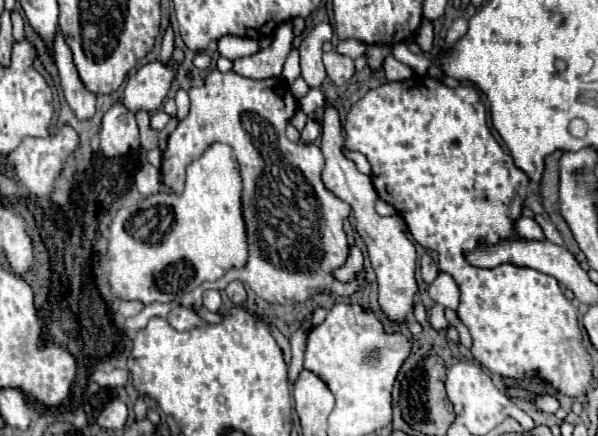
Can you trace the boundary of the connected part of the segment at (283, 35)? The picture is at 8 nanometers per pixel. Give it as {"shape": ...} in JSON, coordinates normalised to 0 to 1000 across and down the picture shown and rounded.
{"shape":[[[483,50],[470,55],[460,73],[460,92],[443,115],[423,128],[393,138],[386,161],[400,165],[400,174],[413,174],[423,183],[443,183],[453,174],[467,179],[473,142],[490,110],[490,87],[493,83],[487,73],[487,55]]]}

